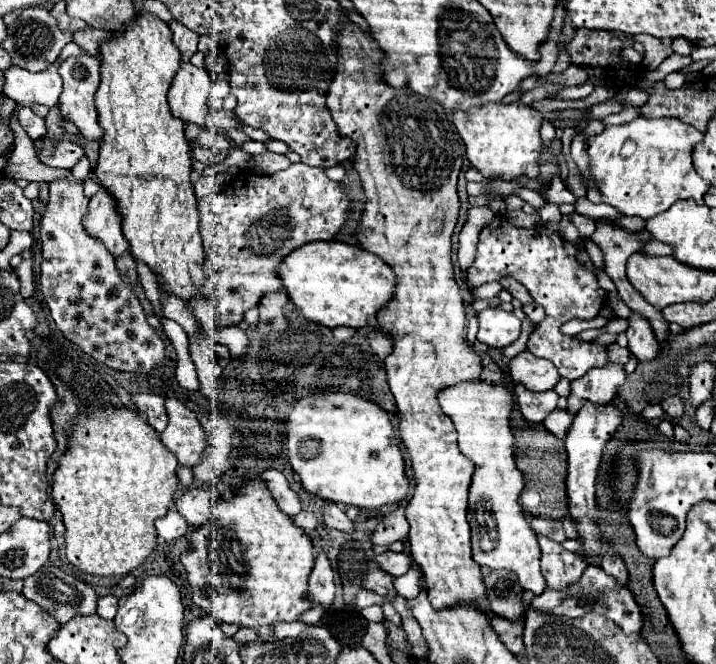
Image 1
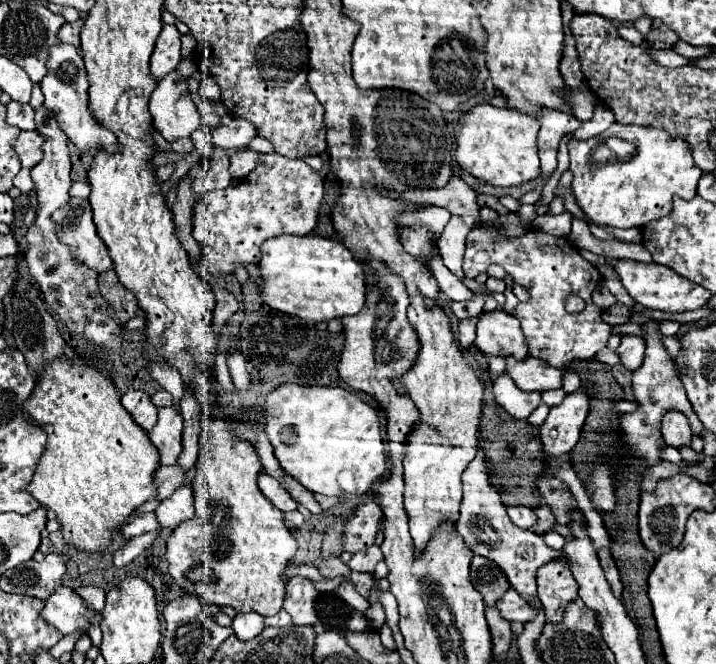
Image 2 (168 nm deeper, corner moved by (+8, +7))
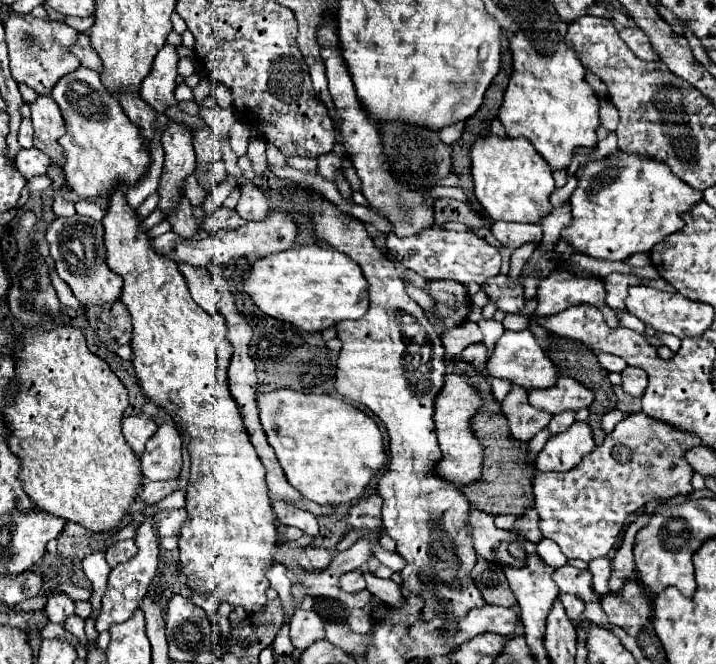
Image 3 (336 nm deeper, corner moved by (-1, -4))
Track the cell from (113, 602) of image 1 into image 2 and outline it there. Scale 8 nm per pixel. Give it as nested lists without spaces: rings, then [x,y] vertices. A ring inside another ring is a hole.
[[[86,586],[86,588],[76,588],[76,594],[86,602],[86,606],[94,612],[102,612],[104,604],[106,604],[106,592],[94,586]]]

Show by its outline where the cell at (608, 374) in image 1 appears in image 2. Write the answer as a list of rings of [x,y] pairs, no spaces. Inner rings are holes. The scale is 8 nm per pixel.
[[[580,388],[578,392],[568,394],[560,406],[550,410],[546,422],[540,426],[540,440],[548,458],[568,454],[576,446],[588,414],[588,406],[590,396],[584,388]]]

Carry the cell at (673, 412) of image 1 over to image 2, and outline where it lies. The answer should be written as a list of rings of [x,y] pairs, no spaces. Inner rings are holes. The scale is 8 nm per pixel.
[[[668,412],[662,420],[662,436],[666,440],[668,446],[674,448],[682,448],[682,446],[690,446],[692,444],[692,432],[690,432],[690,424],[686,420],[686,416],[682,416],[680,412]]]

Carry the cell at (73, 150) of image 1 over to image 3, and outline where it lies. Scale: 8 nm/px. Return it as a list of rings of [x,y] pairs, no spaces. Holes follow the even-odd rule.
[[[31,147],[19,151],[19,155],[15,157],[15,165],[25,179],[31,179],[35,175],[45,175],[47,167],[51,165],[51,159],[43,151]]]

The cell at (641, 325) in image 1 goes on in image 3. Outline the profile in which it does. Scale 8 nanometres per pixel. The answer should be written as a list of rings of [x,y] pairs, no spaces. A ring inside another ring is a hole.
[[[625,367],[621,375],[623,375],[623,389],[633,397],[641,397],[647,387],[647,373],[639,367]]]

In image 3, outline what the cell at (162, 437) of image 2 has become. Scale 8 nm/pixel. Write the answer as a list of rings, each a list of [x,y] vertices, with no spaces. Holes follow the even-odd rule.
[[[173,423],[159,425],[157,433],[147,441],[147,449],[141,455],[143,475],[149,481],[165,481],[173,479],[181,471],[181,451],[183,441]]]

